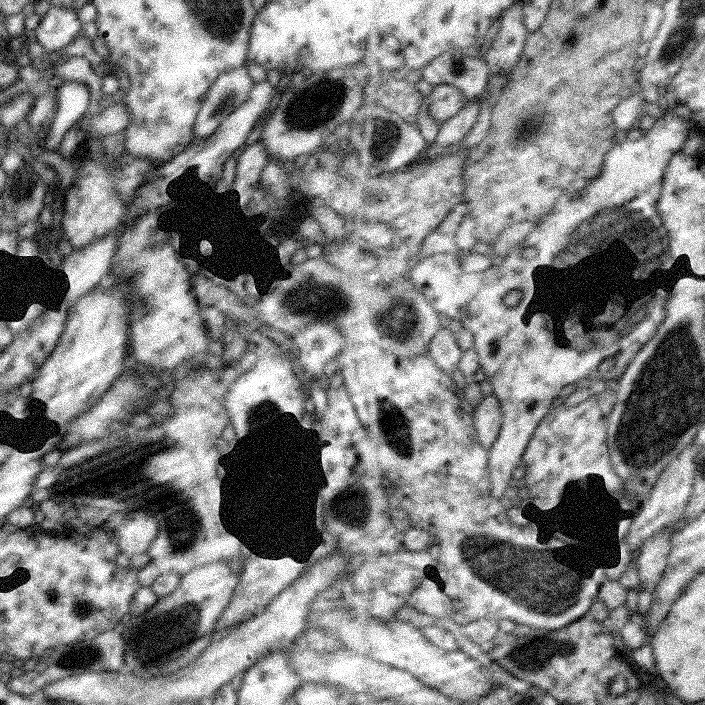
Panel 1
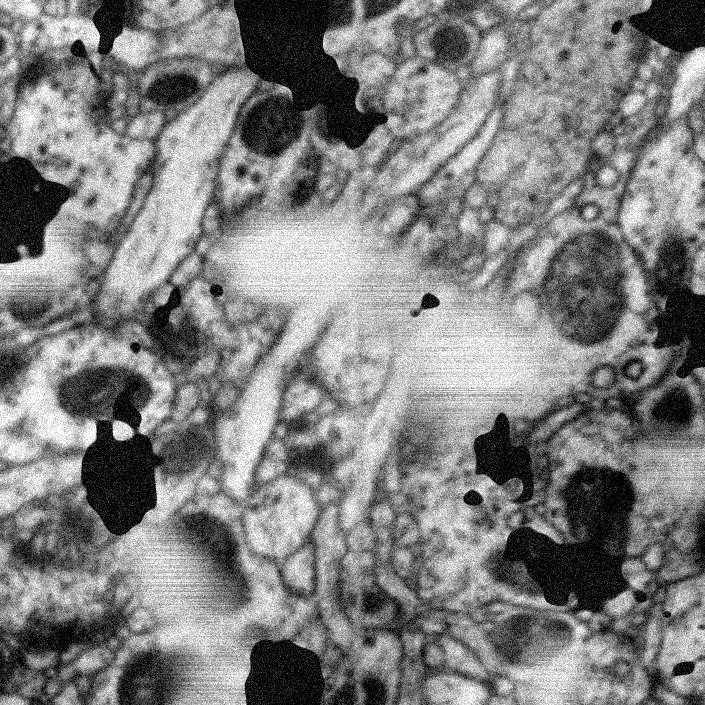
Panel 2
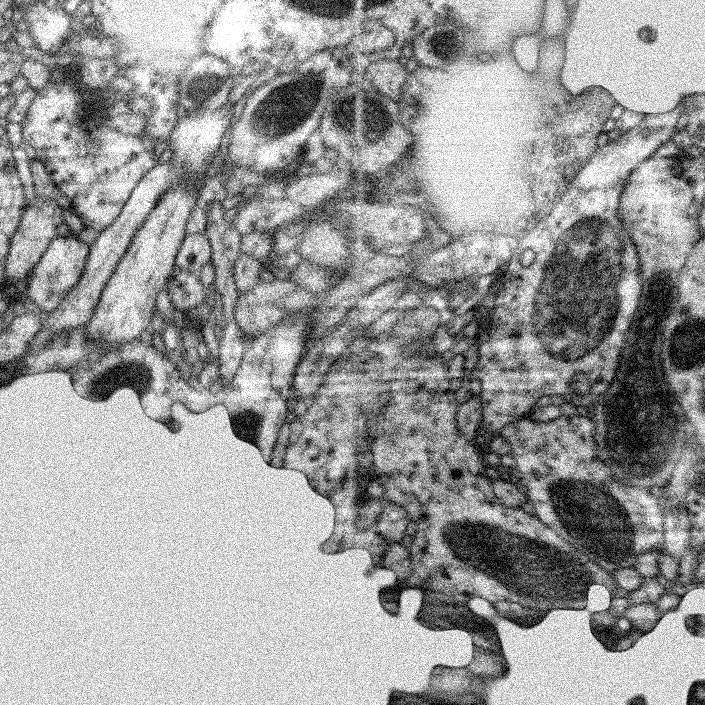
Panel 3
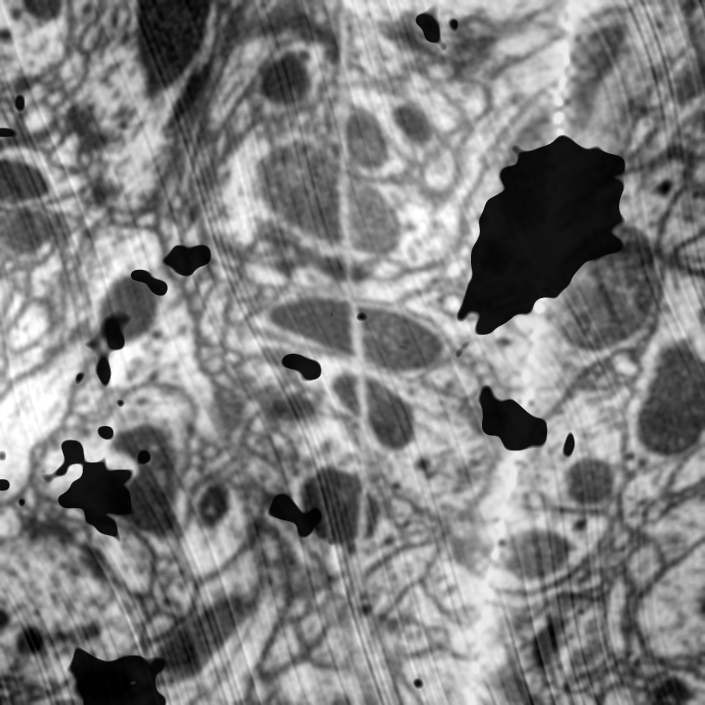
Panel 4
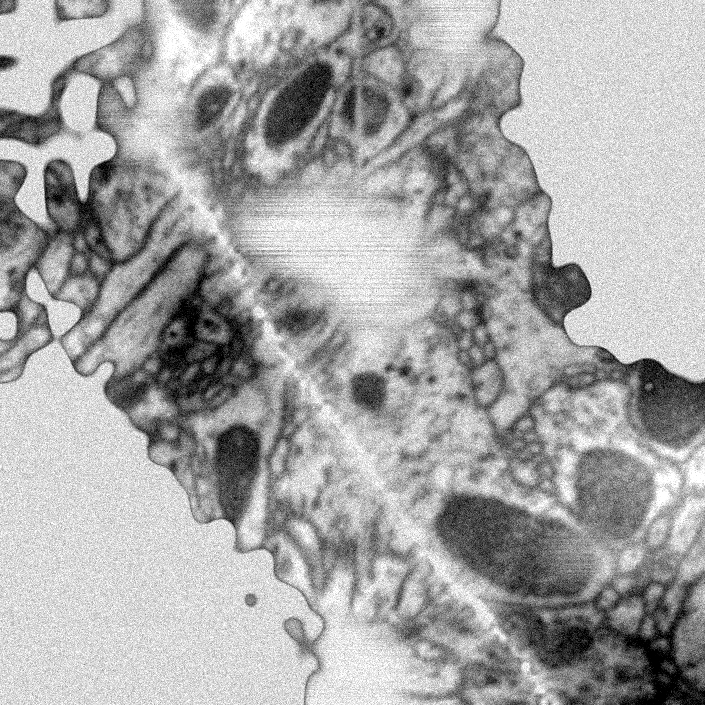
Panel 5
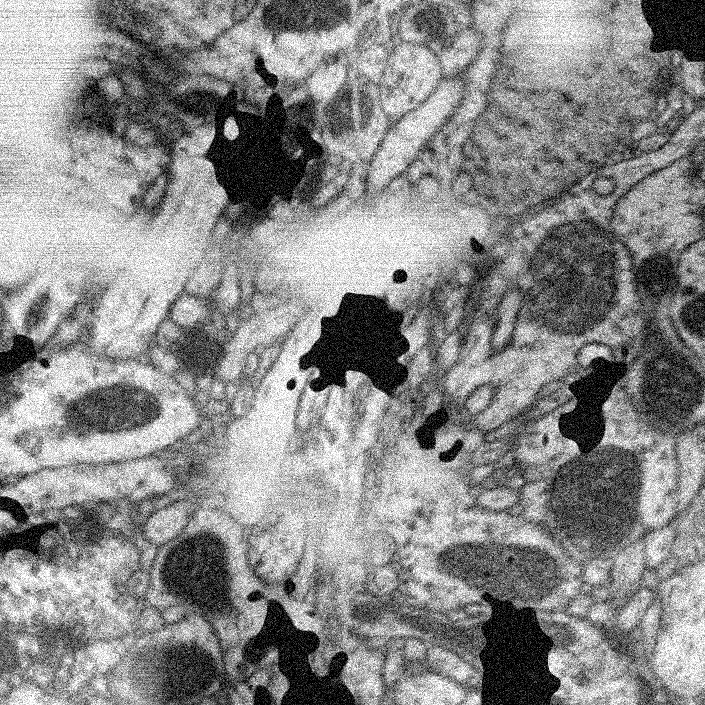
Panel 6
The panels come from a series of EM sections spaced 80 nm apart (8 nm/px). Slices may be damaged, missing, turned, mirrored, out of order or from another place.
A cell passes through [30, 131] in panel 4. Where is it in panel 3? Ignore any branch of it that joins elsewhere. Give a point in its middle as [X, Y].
[48, 29]

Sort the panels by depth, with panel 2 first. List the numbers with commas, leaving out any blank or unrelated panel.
2, 6, 3, 5, 1, 4

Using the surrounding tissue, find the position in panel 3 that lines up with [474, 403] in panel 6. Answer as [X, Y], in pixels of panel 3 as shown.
[489, 398]

